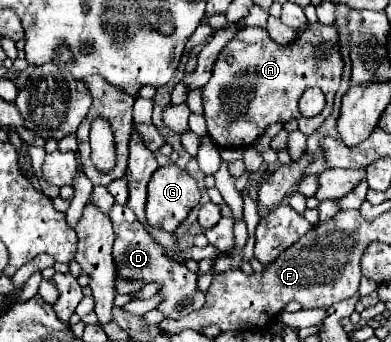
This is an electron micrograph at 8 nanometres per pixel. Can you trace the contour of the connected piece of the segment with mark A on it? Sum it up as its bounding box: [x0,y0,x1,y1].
[202,24,342,148]

